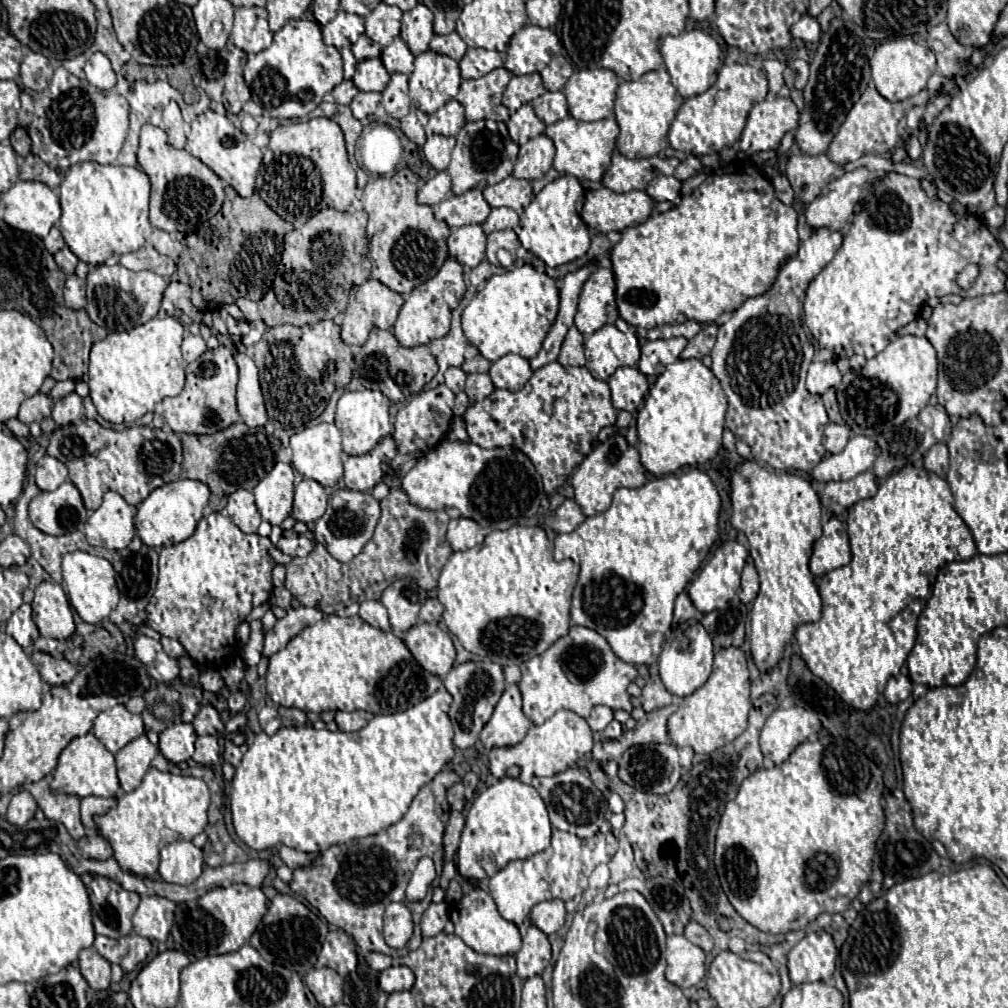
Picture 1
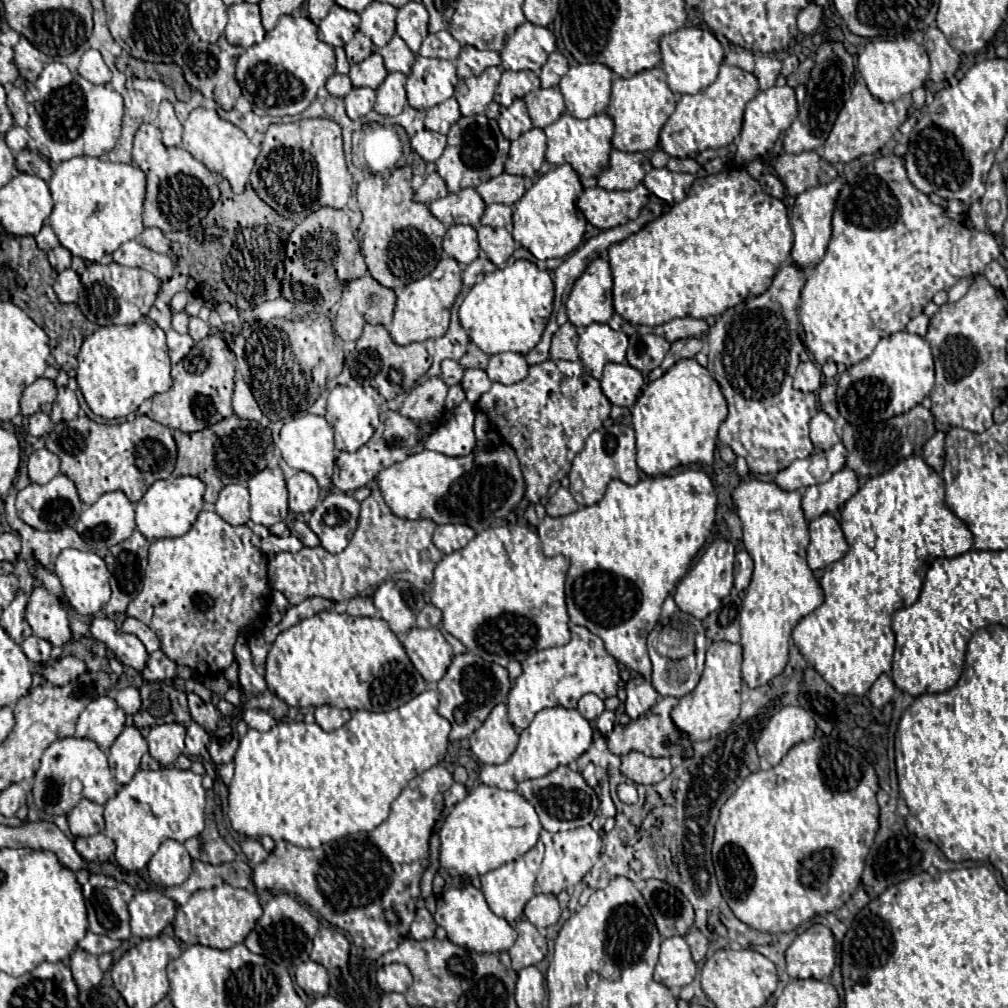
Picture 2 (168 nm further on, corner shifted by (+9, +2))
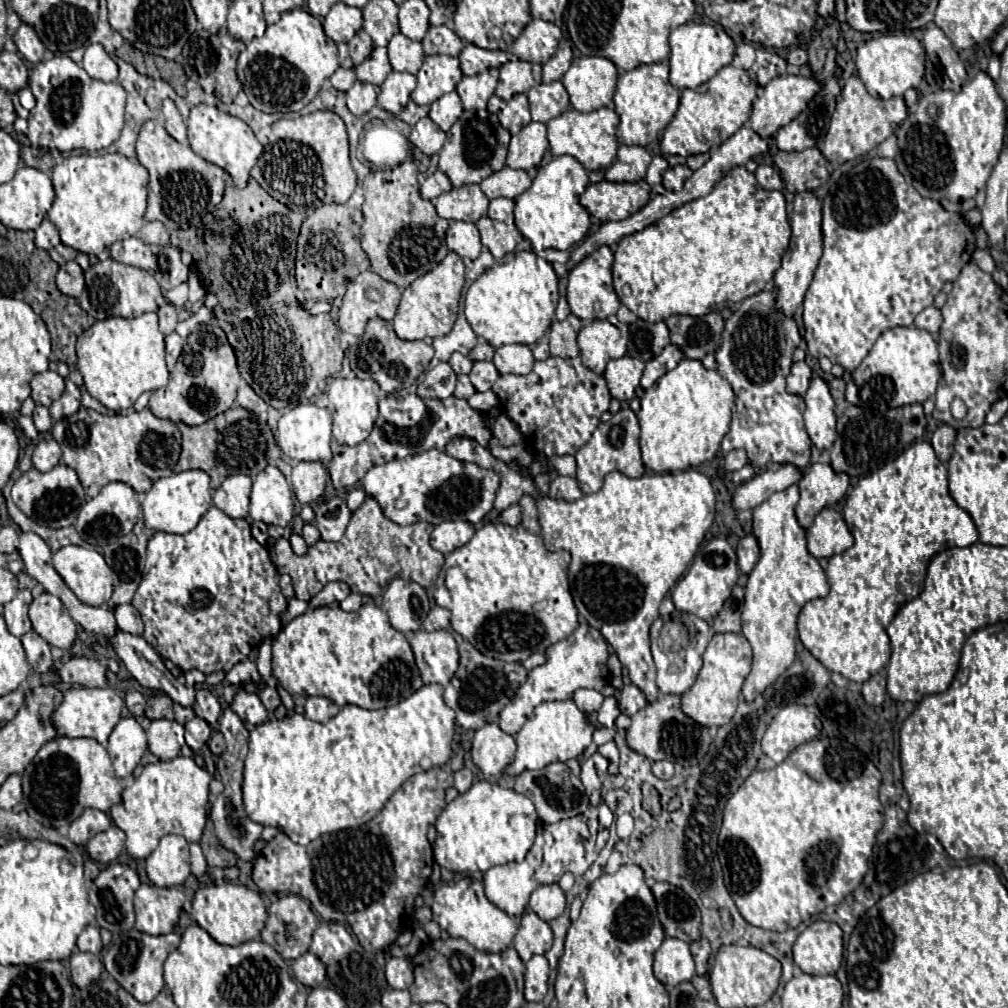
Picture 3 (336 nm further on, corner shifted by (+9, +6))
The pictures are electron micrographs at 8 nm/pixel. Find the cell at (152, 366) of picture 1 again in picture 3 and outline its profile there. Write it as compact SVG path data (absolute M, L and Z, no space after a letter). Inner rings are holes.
M154 312L138 318L104 318L90 326L76 342L78 370L84 378L84 386L92 398L100 400L106 408L120 412L130 408L136 398L146 390L156 390L168 384L168 370L164 362L164 334L158 330L158 316Z

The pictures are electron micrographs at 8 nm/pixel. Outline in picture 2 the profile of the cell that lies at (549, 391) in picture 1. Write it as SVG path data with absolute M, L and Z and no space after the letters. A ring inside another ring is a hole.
M546 360L542 364L530 366L530 372L524 380L504 386L494 382L492 388L480 396L480 400L474 404L474 434L478 448L484 446L502 446L508 444L514 448L524 478L526 478L526 498L532 504L538 504L542 496L546 496L552 486L556 486L566 474L572 464L572 456L584 448L586 438L602 426L602 422L610 416L610 402L600 390L600 382L592 378L580 362L566 362L566 360Z

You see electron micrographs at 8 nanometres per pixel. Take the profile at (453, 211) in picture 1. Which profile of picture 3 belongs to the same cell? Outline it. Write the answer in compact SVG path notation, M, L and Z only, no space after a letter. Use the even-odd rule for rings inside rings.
M468 184L464 188L452 188L450 192L432 200L438 216L446 220L478 222L488 210L488 198L478 184Z

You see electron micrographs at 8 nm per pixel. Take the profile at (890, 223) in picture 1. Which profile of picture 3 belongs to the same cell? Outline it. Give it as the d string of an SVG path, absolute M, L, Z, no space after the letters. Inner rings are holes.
M860 160L830 186L822 200L822 258L804 298L804 338L808 352L814 358L826 356L844 370L854 372L882 330L910 326L918 312L934 304L934 296L942 290L944 282L956 280L962 262L975 249L972 228L963 217L946 212L940 202L922 198L900 176L894 160Z

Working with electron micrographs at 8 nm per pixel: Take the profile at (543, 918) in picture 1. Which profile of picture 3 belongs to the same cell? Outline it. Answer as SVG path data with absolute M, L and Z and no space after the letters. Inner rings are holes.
M558 884L538 886L530 896L530 910L534 910L542 920L550 922L558 918L566 908L566 896Z

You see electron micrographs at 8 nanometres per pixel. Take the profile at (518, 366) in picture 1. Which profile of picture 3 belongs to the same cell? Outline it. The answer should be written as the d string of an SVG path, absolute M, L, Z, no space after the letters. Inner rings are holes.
M508 344L496 348L494 364L500 374L528 374L534 366L534 356L526 344Z

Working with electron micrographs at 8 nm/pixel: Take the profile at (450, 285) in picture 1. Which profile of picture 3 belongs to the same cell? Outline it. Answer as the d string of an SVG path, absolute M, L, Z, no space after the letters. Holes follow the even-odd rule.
M448 252L448 256L428 274L416 278L404 292L394 316L394 330L402 340L424 340L444 336L452 330L458 316L460 292L464 286L464 262L456 252Z

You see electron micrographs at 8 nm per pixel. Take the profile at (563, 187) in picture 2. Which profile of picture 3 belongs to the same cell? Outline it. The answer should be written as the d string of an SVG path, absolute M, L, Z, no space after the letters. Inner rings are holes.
M556 156L548 164L538 168L532 186L516 198L516 226L524 238L532 242L536 252L546 248L568 250L582 242L590 228L590 214L580 204L580 194L590 184L588 172L574 156Z

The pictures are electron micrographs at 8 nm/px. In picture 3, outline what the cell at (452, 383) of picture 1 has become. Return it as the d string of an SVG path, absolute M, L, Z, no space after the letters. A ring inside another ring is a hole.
M454 352L452 358L450 358L450 364L452 364L452 368L454 368L456 374L470 374L474 362L468 356L464 356L460 352Z

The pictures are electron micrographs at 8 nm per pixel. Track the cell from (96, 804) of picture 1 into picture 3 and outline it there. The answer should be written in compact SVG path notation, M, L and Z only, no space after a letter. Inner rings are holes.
M88 808L78 820L72 822L70 826L70 834L68 838L76 844L76 846L86 846L86 842L96 836L98 832L104 832L112 826L108 814L100 812L100 810L92 810Z

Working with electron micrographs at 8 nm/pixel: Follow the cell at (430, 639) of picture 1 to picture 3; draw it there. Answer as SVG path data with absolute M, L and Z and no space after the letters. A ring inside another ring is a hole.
M418 630L412 634L410 638L410 646L414 650L414 656L416 656L416 666L420 670L420 676L422 676L422 682L424 684L440 684L440 686L446 686L450 682L450 678L454 676L456 668L458 668L458 646L456 646L456 640L450 632L446 630L436 630L436 632L426 632L426 630Z

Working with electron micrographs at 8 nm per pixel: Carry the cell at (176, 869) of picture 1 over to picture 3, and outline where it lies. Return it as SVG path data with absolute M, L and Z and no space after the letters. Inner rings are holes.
M164 836L158 848L146 858L146 874L152 884L180 886L190 876L188 842L182 836Z

